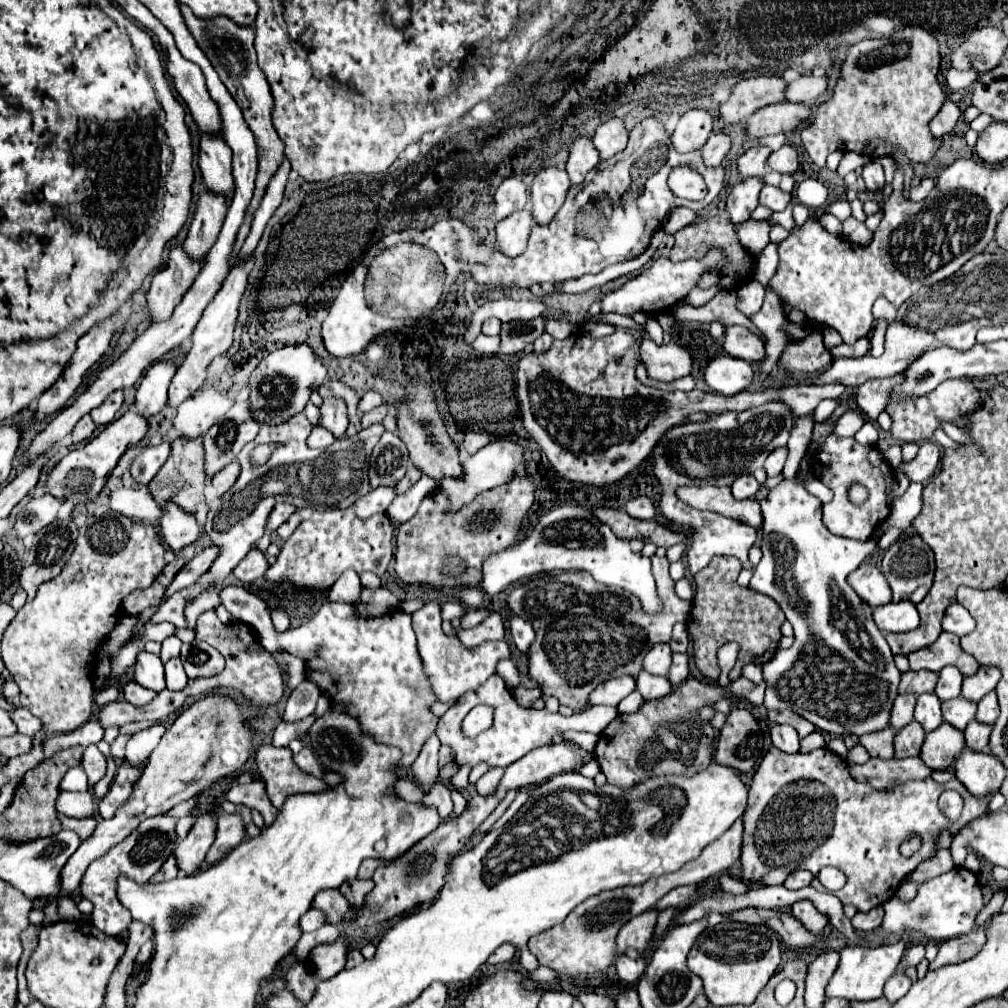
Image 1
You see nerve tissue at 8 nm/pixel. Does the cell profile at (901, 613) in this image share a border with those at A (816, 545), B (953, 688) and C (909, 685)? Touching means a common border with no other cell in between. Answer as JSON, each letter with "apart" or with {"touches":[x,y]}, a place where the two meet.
{"A":{"touches":[875,622]},"B":"apart","C":"apart"}

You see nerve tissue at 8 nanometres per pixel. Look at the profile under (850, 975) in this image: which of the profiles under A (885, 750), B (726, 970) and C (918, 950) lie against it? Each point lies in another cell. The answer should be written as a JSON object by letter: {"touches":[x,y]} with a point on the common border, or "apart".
{"A":"apart","B":"apart","C":{"touches":[901,959]}}

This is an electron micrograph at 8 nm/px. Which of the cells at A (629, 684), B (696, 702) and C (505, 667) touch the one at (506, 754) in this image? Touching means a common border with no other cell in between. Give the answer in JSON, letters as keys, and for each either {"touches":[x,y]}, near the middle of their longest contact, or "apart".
{"A":{"touches":[603,705]},"B":{"touches":[607,725]},"C":{"touches":[504,681]}}

